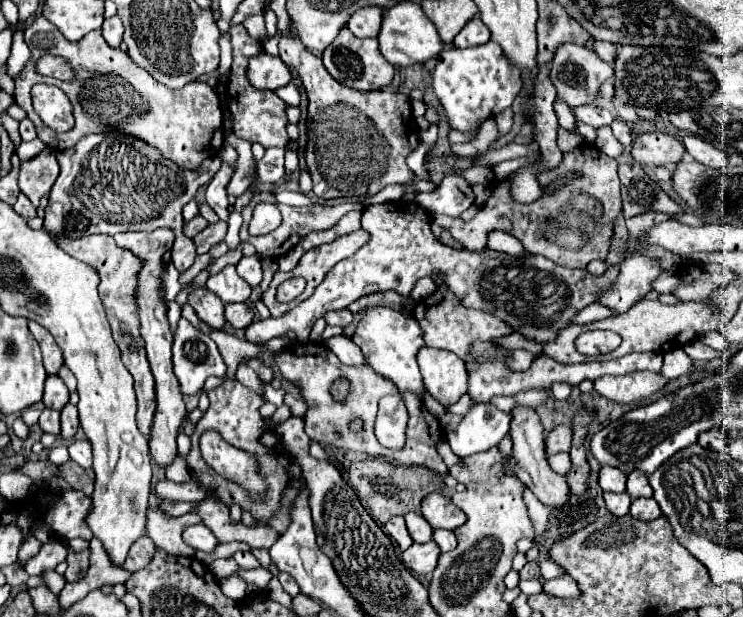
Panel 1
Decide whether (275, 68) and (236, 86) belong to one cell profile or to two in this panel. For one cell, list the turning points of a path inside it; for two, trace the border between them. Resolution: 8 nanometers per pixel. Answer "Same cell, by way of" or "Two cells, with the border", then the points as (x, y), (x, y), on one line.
Two cells, with the border (263, 50), (262, 53), (249, 57), (246, 70), (247, 79), (249, 80), (250, 86), (253, 87), (253, 89), (258, 89), (259, 91), (277, 92)

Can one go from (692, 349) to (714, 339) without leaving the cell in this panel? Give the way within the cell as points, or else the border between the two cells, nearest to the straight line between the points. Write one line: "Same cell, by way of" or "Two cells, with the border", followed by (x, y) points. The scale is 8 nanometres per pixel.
Two cells, with the border (700, 339), (702, 343), (705, 343), (705, 345), (707, 345), (708, 347), (711, 347), (716, 351), (722, 351), (726, 353)

